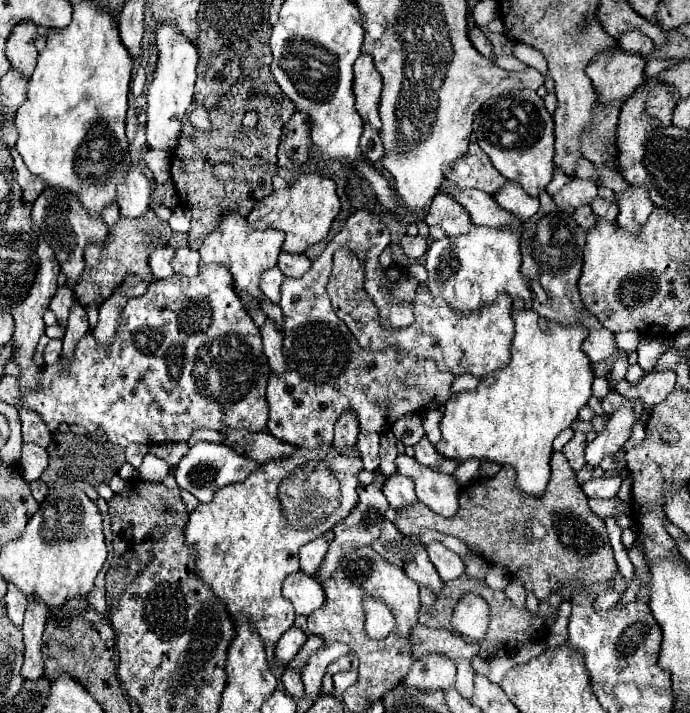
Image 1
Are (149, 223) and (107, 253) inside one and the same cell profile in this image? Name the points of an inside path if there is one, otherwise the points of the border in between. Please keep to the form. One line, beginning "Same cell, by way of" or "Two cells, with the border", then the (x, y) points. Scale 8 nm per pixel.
Same cell, by way of (125, 233)

